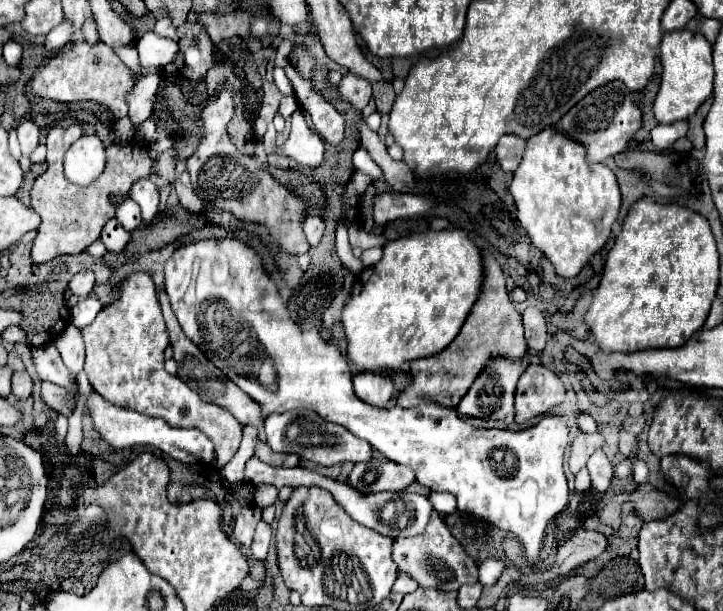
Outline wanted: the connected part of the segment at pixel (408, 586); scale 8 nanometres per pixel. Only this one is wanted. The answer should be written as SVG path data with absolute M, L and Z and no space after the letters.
M399 576L397 578L397 582L395 582L395 586L393 586L393 592L399 592L399 594L409 594L409 592L415 592L419 586L417 586L417 582L413 580L413 578L409 578L409 576Z

